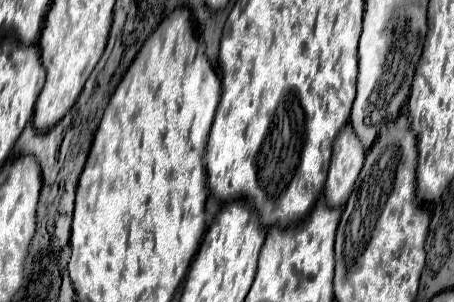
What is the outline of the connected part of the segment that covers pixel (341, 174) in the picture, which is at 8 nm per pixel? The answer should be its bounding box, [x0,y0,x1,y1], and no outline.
[324,124,366,208]

